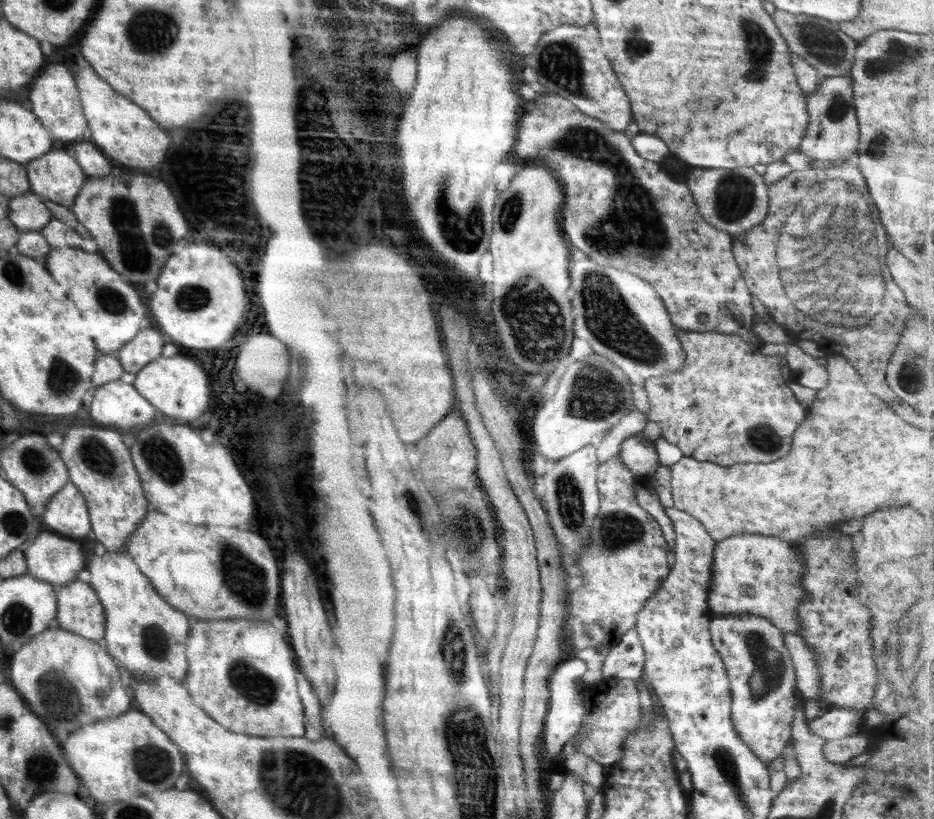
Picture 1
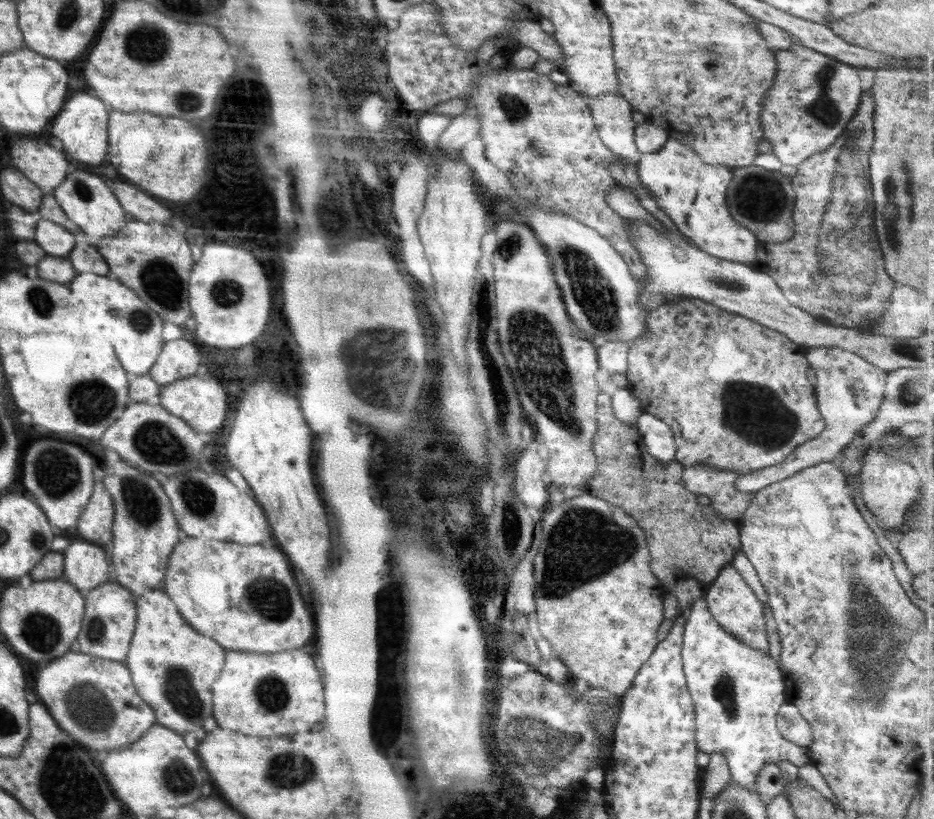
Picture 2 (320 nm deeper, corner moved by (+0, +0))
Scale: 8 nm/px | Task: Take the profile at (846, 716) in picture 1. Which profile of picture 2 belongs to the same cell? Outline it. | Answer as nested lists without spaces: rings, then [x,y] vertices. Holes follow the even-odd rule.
[[[704,597],[696,599],[691,606],[691,613],[683,630],[681,656],[686,686],[695,702],[694,732],[698,750],[709,755],[723,754],[734,783],[753,790],[758,773],[765,764],[775,765],[780,761],[788,761],[799,767],[810,762],[807,747],[799,747],[786,740],[776,727],[778,709],[785,702],[786,685],[782,682],[781,670],[774,658],[729,635],[709,613]]]

